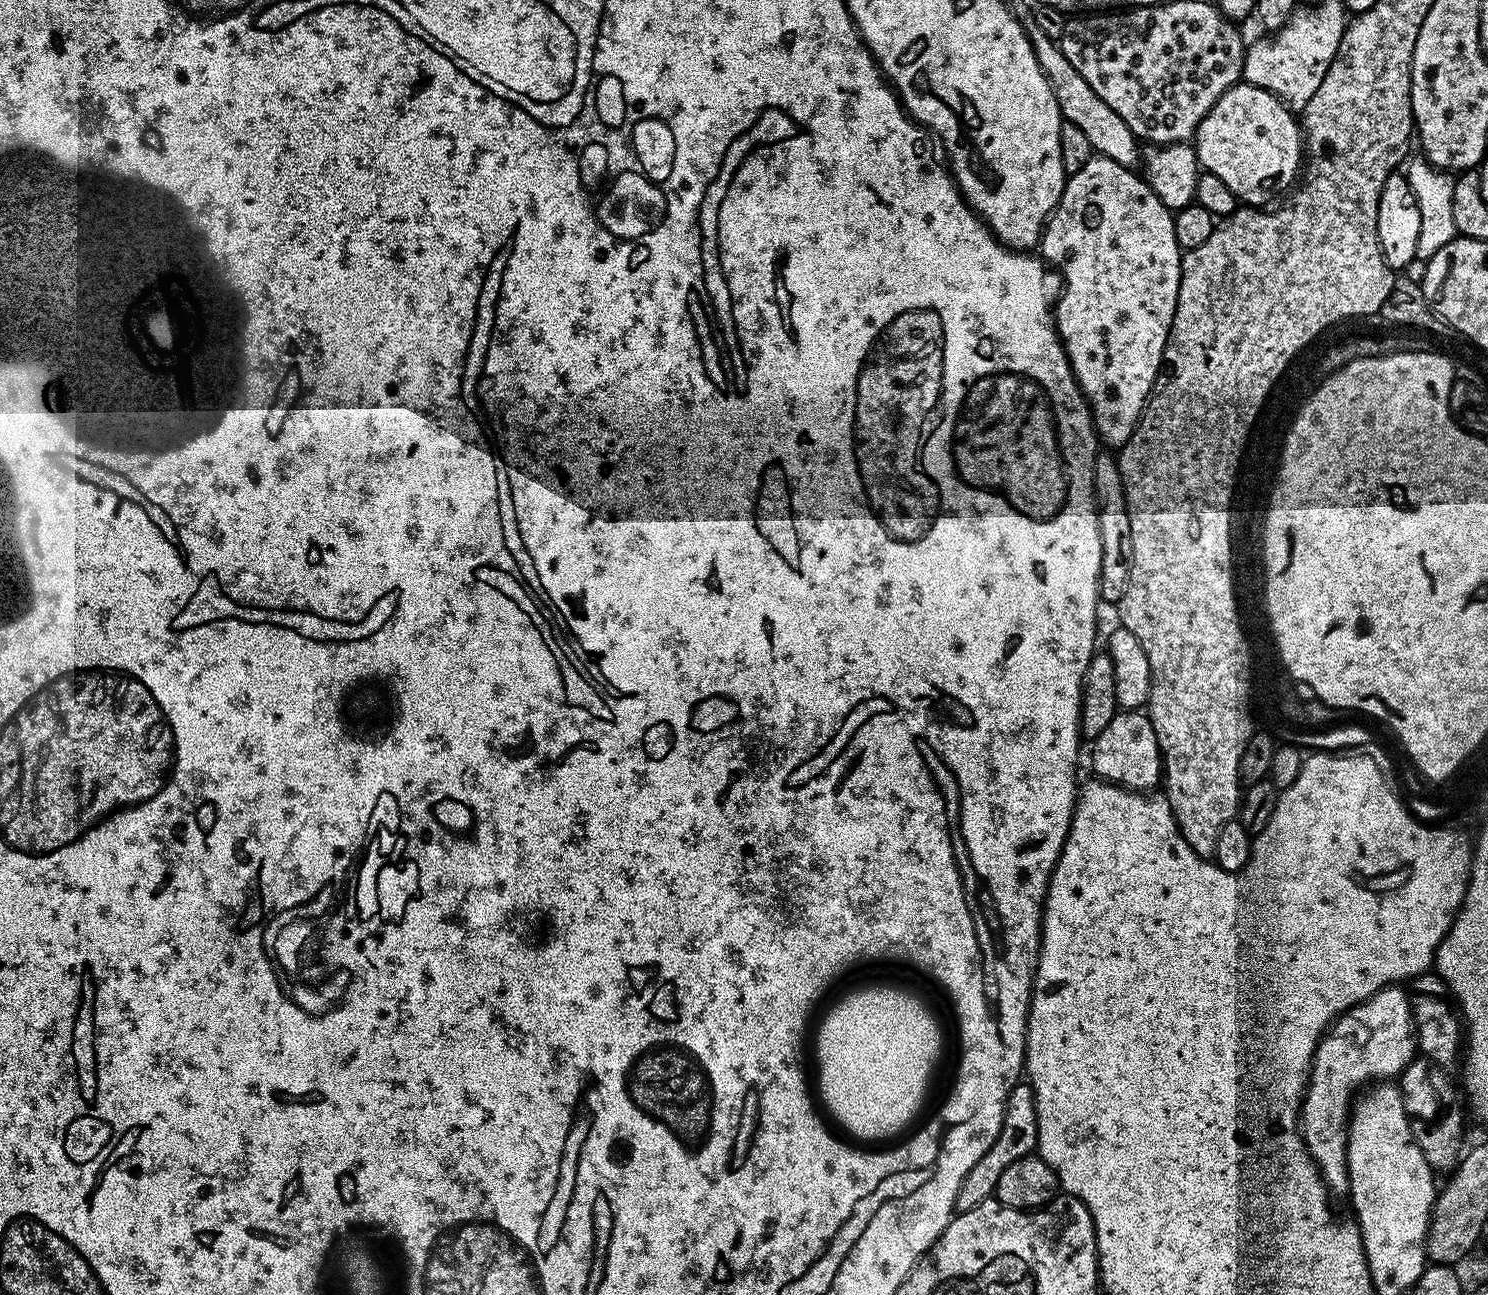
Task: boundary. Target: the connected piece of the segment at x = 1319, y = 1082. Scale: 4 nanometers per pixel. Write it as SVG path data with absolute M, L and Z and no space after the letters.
M1400 986L1383 988L1369 1000L1340 1013L1316 1043L1312 1073L1300 1104L1298 1127L1305 1148L1333 1193L1344 1194L1348 1190L1348 1117L1362 1086L1399 1077L1417 1055L1412 1000L1402 989Z

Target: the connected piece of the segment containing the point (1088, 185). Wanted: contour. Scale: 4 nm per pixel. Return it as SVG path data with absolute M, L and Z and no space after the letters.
M1094 154L1090 158L1090 162L1086 162L1086 166L1082 166L1082 170L1078 170L1078 174L1074 174L1073 176L1068 176L1064 182L1064 192L1060 195L1060 197L1056 201L1056 211L1053 215L1049 216L1045 225L1044 231L1040 238L1040 243L1038 245L1039 251L1042 253L1043 259L1045 261L1051 262L1053 260L1054 263L1060 267L1060 276L1064 279L1064 289L1060 292L1060 300L1055 301L1054 304L1054 315L1056 317L1056 332L1060 335L1060 341L1064 343L1064 349L1066 350L1066 354L1068 355L1068 361L1070 362L1070 366L1072 367L1072 373L1074 374L1074 378L1076 379L1076 384L1080 388L1080 393L1084 395L1085 400L1088 401L1088 408L1092 411L1092 418L1096 426L1096 434L1097 437L1101 441L1104 440L1108 444L1113 444L1116 450L1123 448L1124 443L1127 442L1128 439L1132 437L1132 432L1136 429L1136 421L1139 420L1141 412L1144 411L1149 396L1152 394L1152 387L1154 386L1154 382L1156 381L1157 374L1160 373L1160 365L1164 362L1164 347L1166 346L1166 342L1168 341L1168 335L1170 334L1170 326L1174 322L1174 310L1176 309L1176 299L1178 298L1178 286L1180 285L1180 257L1182 255L1182 249L1180 247L1180 243L1176 241L1176 235L1174 234L1174 222L1173 211L1166 206L1162 206L1162 202L1158 198L1158 194L1154 194L1154 190L1149 186L1148 181L1144 179L1143 175L1137 174L1133 169L1127 168L1126 166L1122 166L1118 162L1114 162L1110 158L1106 158L1105 156L1101 156L1099 154Z

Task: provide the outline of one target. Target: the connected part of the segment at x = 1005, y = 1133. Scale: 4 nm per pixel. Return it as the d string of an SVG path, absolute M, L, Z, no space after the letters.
M1018 1082L1012 1087L1004 1103L1002 1130L998 1130L998 1138L994 1138L990 1150L986 1150L986 1154L982 1154L982 1158L978 1158L978 1162L974 1162L974 1166L970 1166L970 1174L966 1174L966 1178L958 1190L956 1212L974 1210L974 1206L993 1199L996 1195L998 1178L1002 1178L1006 1166L1018 1162L1018 1158L1033 1155L1036 1152L1037 1138L1038 1118L1036 1117L1036 1103L1032 1097L1032 1085L1027 1082Z

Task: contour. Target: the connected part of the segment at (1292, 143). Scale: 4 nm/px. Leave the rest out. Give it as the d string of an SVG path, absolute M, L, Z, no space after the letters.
M1245 82L1234 85L1202 118L1194 137L1196 156L1203 171L1214 174L1230 186L1237 201L1248 206L1268 206L1279 192L1284 192L1292 183L1297 183L1302 172L1302 157L1305 155L1302 124L1287 103L1274 93Z

